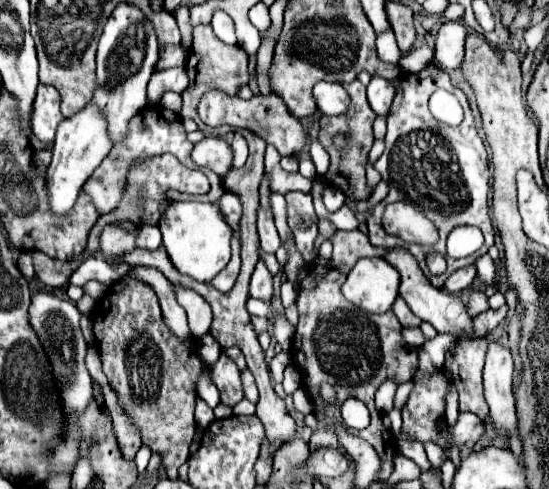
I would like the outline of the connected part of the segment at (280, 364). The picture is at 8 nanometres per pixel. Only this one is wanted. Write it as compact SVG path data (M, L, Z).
M281 352L281 354L277 354L277 356L271 360L269 370L271 370L271 376L273 376L273 380L275 380L277 384L281 384L281 380L283 380L283 370L287 368L287 364L289 364L289 354L287 354L287 352Z

